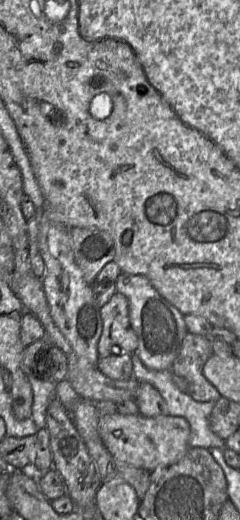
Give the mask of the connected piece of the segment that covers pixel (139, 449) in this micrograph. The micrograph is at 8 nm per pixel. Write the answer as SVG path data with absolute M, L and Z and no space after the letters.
M119 412L100 417L99 435L112 456L118 461L149 472L178 462L190 448L190 426L182 417L159 415L145 417L141 414L123 415Z

